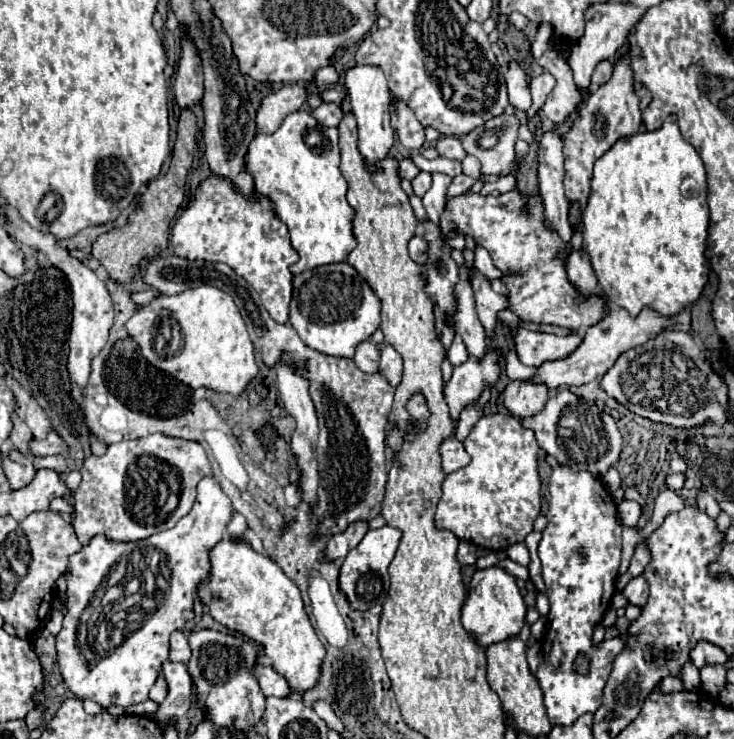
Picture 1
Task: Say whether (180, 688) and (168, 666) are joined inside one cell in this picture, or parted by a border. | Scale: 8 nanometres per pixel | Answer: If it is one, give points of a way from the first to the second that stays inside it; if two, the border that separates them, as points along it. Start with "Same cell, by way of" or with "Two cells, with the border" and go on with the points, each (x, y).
Same cell, by way of (179, 688), (170, 676)

